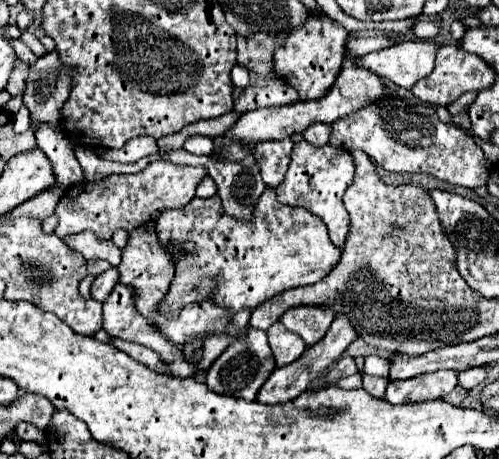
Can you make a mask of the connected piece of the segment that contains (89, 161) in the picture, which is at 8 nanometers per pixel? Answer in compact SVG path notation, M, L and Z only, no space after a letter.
M76 148L76 158L82 166L82 172L86 176L86 180L100 180L100 178L106 178L110 174L120 174L120 172L140 172L144 170L150 162L154 160L162 160L160 152L154 152L134 164L118 164L118 162L110 162L110 160L102 160L98 158L90 148Z

